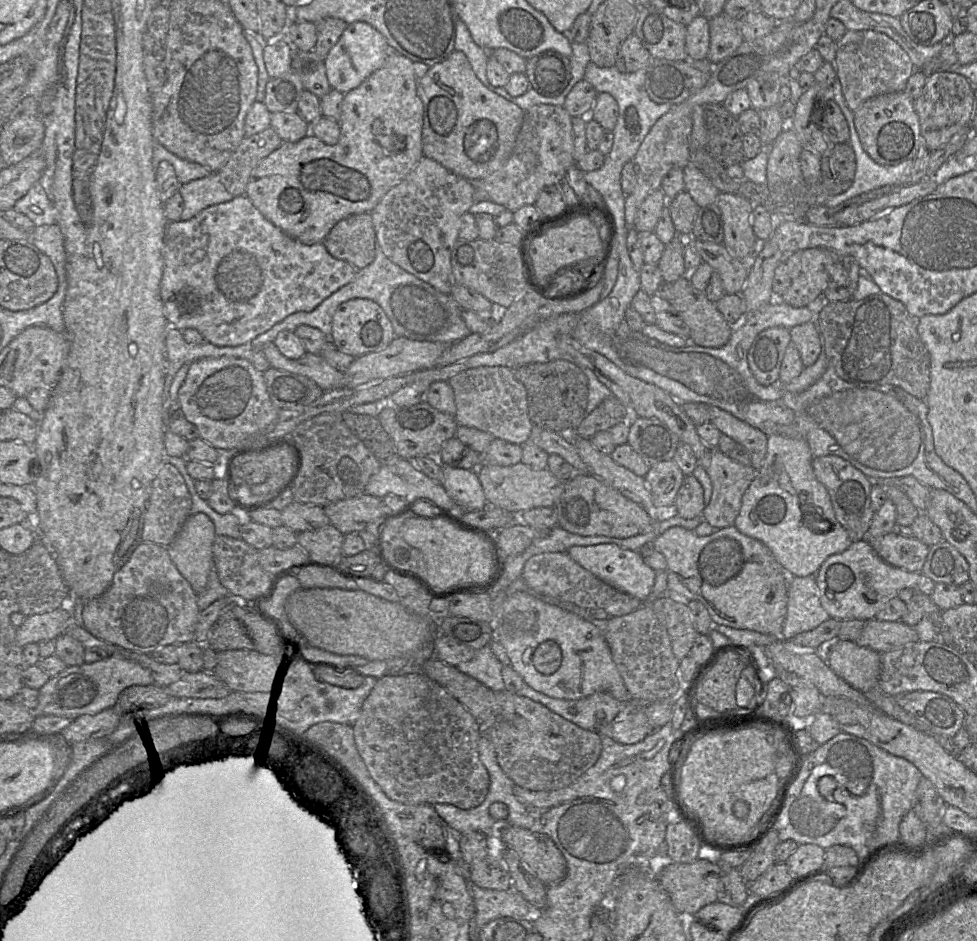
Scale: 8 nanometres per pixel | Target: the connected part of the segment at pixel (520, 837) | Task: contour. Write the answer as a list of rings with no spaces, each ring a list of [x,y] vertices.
[[[508,825],[501,831],[501,840],[507,848],[517,853],[521,862],[544,885],[554,885],[560,883],[565,878],[567,874],[566,860],[548,836],[532,832],[525,828]]]

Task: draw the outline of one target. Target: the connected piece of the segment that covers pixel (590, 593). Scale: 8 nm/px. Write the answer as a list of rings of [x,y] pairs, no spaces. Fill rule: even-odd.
[[[546,552],[529,558],[521,574],[536,593],[573,603],[585,609],[605,610],[610,617],[624,616],[637,610],[643,602],[605,583],[574,561],[567,552]]]

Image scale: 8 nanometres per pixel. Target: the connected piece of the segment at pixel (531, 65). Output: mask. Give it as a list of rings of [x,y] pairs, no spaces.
[[[546,51],[526,59],[524,72],[529,87],[545,97],[559,96],[571,79],[569,57]]]

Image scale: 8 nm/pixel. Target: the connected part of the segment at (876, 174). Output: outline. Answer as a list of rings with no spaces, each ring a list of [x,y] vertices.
[[[838,79],[832,86],[832,96],[845,116],[849,132],[849,145],[856,157],[856,172],[852,185],[845,192],[836,195],[823,204],[827,207],[836,207],[844,202],[884,186],[905,186],[911,174],[914,161],[910,160],[897,166],[882,166],[875,163],[863,150],[854,123],[853,112],[848,108],[842,86]]]

